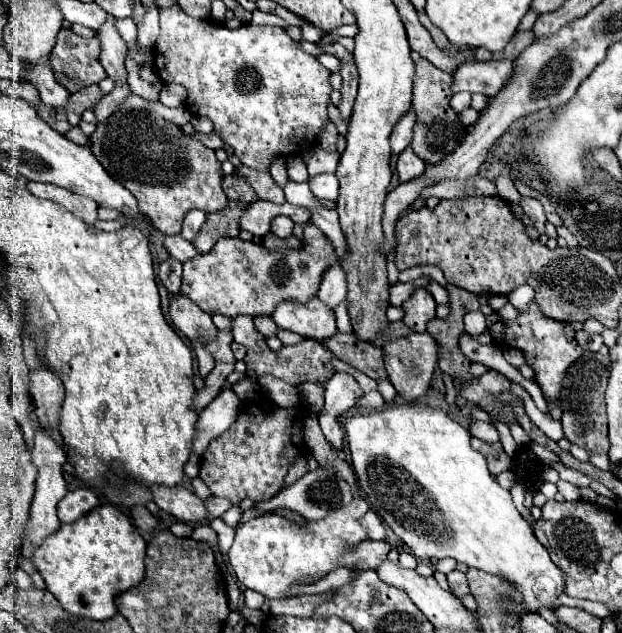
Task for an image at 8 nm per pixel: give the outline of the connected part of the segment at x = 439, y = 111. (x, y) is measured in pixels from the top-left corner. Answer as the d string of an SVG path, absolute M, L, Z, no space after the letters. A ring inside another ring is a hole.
M421 59L417 63L417 75L413 83L413 109L417 111L417 123L413 129L411 149L415 151L417 157L421 157L429 165L439 163L449 153L453 153L463 141L467 131L467 127L459 123L457 113L449 107L449 99L451 99L451 75L443 73L433 63Z

